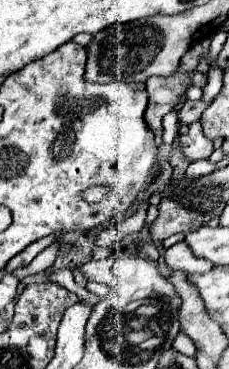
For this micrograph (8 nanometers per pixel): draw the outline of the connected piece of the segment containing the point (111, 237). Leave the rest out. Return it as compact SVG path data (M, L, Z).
M108 226L108 228L104 228L104 230L96 236L96 244L98 244L98 246L108 248L108 246L112 246L112 244L120 242L120 238L122 238L120 230L118 230L116 226Z

